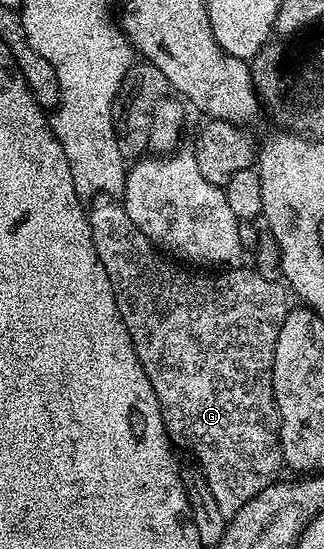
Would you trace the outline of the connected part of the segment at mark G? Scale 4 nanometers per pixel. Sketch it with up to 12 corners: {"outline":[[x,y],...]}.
{"outline":[[88,224],[173,444],[225,517],[279,476],[285,284]]}

